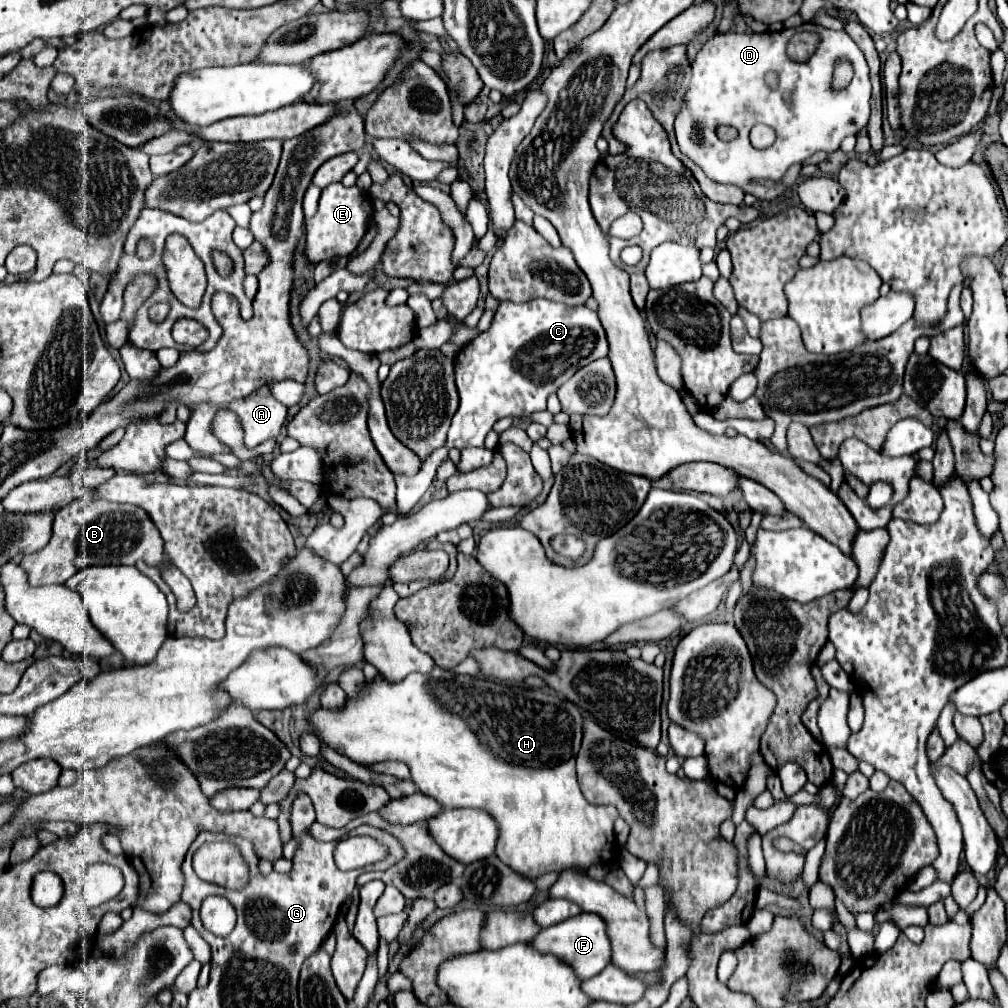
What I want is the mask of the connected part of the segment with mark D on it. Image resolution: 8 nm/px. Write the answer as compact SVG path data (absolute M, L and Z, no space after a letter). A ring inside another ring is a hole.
M803 24L801 28L785 28L781 32L717 34L703 44L691 68L691 84L683 96L681 110L675 120L679 148L711 180L733 184L745 194L753 194L757 200L779 198L785 192L783 176L789 166L807 160L819 150L835 152L845 136L857 136L857 132L869 120L869 66L863 52L845 30L835 32L815 24ZM803 30L817 32L821 36L821 44L807 62L797 64L787 58L785 46L793 34ZM837 60L849 60L853 66L853 80L841 90L831 88L831 74L835 72ZM767 72L777 74L777 88L769 88L765 84ZM759 122L777 132L775 144L767 150L755 150L749 142L749 130ZM721 124L739 130L733 144L723 144L717 138L715 130ZM753 178L773 180L775 186L753 186Z

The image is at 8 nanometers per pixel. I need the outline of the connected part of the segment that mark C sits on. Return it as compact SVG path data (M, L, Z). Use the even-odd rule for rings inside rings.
M545 298L515 304L505 300L499 304L493 324L481 332L455 356L455 382L459 388L459 408L453 416L445 446L431 452L413 476L395 474L399 514L407 514L431 486L437 468L449 458L451 448L483 446L487 432L499 418L523 418L531 412L547 408L549 394L569 380L579 366L609 354L609 342L597 310L589 306L567 306Z

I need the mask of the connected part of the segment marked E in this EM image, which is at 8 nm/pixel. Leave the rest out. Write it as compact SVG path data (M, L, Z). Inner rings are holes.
M339 182L329 184L321 194L317 214L305 222L305 230L307 230L307 250L305 252L307 252L309 262L317 264L333 256L349 256L357 248L363 234L367 232L371 214L373 214L371 202L369 198L365 198L365 194L357 186L345 188Z

